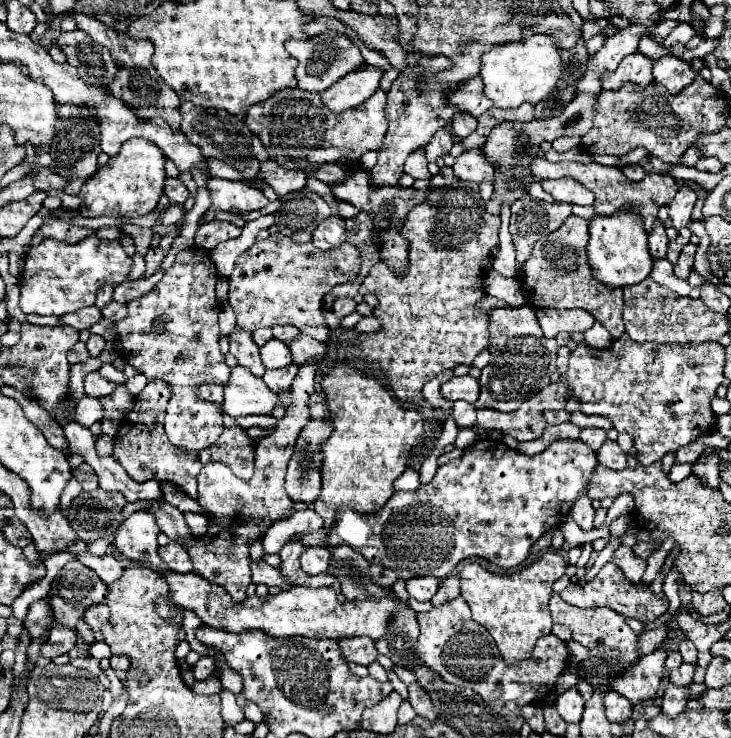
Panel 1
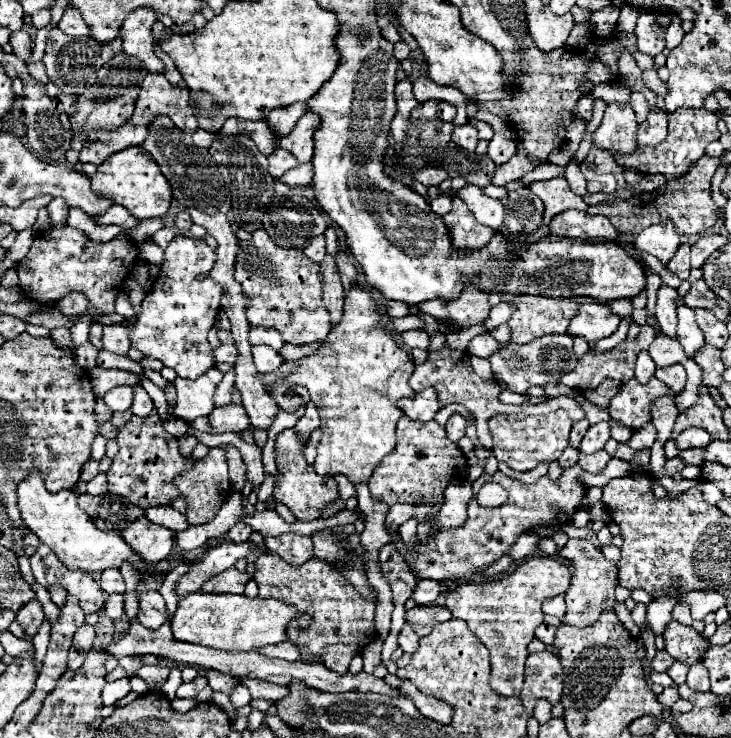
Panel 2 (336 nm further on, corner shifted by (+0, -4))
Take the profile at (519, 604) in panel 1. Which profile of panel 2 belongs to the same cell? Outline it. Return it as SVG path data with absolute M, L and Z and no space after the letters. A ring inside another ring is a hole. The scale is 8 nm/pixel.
M534 556L528 558L526 562L522 562L512 574L504 576L502 580L498 578L498 582L466 582L456 586L448 598L446 598L446 608L452 612L452 618L460 618L468 624L468 628L480 638L480 642L490 650L490 664L492 664L492 672L490 672L490 686L496 694L500 696L516 696L522 690L522 682L524 682L524 662L528 658L528 644L534 638L534 630L544 622L544 612L542 612L542 602L546 598L564 594L570 586L570 568L566 564L562 564L556 558L548 558L548 556Z

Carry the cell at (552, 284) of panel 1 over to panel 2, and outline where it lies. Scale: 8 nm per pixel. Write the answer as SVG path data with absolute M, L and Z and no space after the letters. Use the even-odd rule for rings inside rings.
M564 210L562 214L554 216L550 222L552 234L566 236L566 238L580 238L580 240L602 240L602 242L616 242L618 232L606 216L590 216L580 210Z

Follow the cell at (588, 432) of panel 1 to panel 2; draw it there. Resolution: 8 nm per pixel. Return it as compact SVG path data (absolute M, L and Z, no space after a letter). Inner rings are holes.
M608 422L592 424L592 426L588 428L588 432L584 434L584 438L582 438L580 450L586 452L586 454L592 454L592 452L596 452L596 450L602 450L608 440L610 440L610 424L608 424Z

